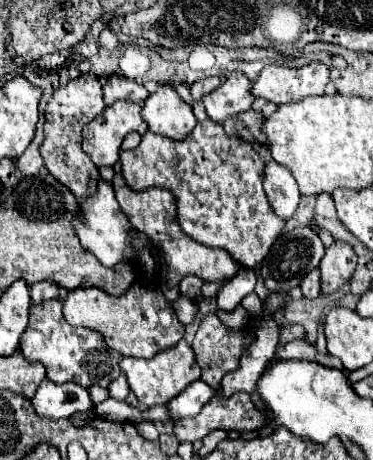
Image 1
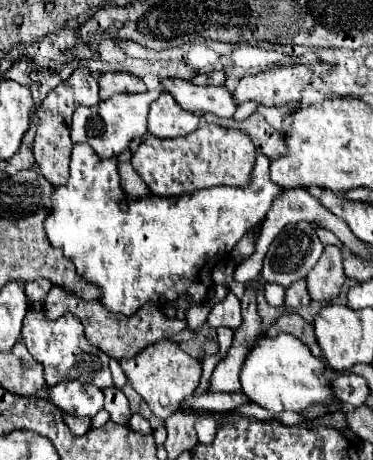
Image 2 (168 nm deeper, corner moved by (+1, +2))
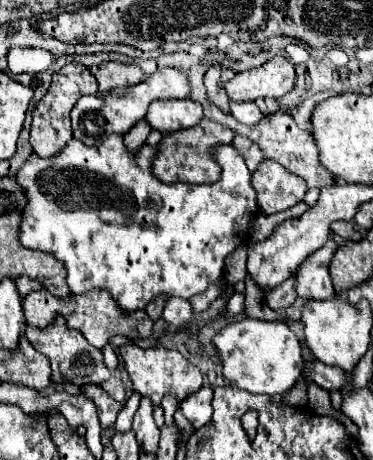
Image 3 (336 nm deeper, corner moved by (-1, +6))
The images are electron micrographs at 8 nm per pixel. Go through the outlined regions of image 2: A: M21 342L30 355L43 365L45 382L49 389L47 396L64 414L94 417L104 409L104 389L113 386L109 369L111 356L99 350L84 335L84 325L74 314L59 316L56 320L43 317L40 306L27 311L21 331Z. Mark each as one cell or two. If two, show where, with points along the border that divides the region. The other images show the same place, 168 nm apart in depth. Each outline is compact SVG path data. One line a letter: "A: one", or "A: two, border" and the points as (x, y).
A: two, border (49, 387), (63, 379), (77, 379), (86, 383), (92, 383), (102, 391)

